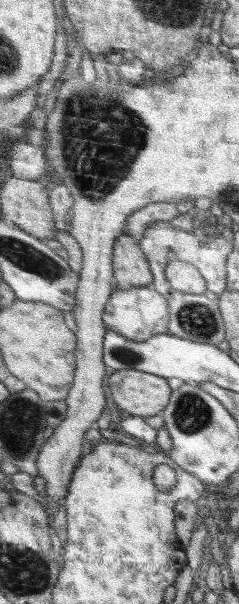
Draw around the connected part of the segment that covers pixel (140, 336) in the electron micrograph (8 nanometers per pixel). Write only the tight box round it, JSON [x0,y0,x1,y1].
[102,285,169,341]

